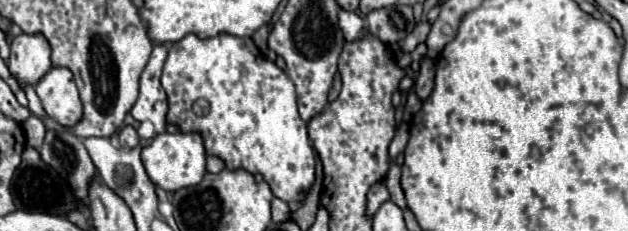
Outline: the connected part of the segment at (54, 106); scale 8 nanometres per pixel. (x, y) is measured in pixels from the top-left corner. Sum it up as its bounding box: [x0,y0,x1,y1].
[35,68,83,128]

